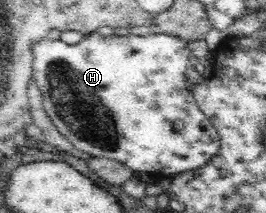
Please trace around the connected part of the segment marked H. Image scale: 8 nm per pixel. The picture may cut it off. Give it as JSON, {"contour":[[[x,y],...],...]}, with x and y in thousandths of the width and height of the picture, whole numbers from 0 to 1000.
{"contour":[[[353,146],[316,164],[312,183],[278,211],[248,207],[229,183],[165,178],[128,202],[117,225],[124,254],[124,376],[154,423],[158,493],[180,554],[211,592],[222,624],[263,676],[274,676],[278,695],[305,704],[312,718],[331,718],[346,737],[436,751],[474,775],[477,789],[489,789],[489,803],[508,808],[515,822],[549,808],[579,840],[628,831],[647,845],[647,836],[677,822],[684,808],[741,798],[778,779],[820,728],[820,695],[827,695],[827,634],[820,629],[816,601],[797,582],[786,549],[756,521],[756,507],[741,498],[722,437],[699,408],[707,385],[692,343],[714,310],[707,272],[718,258],[718,235],[699,207],[699,192],[677,188],[669,174],[632,169],[609,155],[564,155],[549,169],[519,169],[489,155],[470,169],[383,169]]]}

